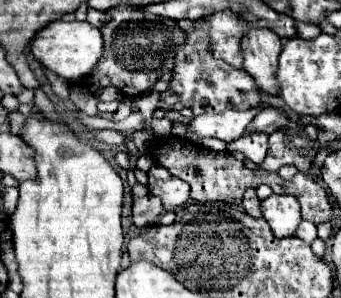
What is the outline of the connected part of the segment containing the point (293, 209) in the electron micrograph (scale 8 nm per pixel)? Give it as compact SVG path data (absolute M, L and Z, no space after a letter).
M272 193L268 199L262 201L262 213L268 221L274 237L292 237L298 229L302 217L300 217L300 205L296 197L292 195L276 195Z

